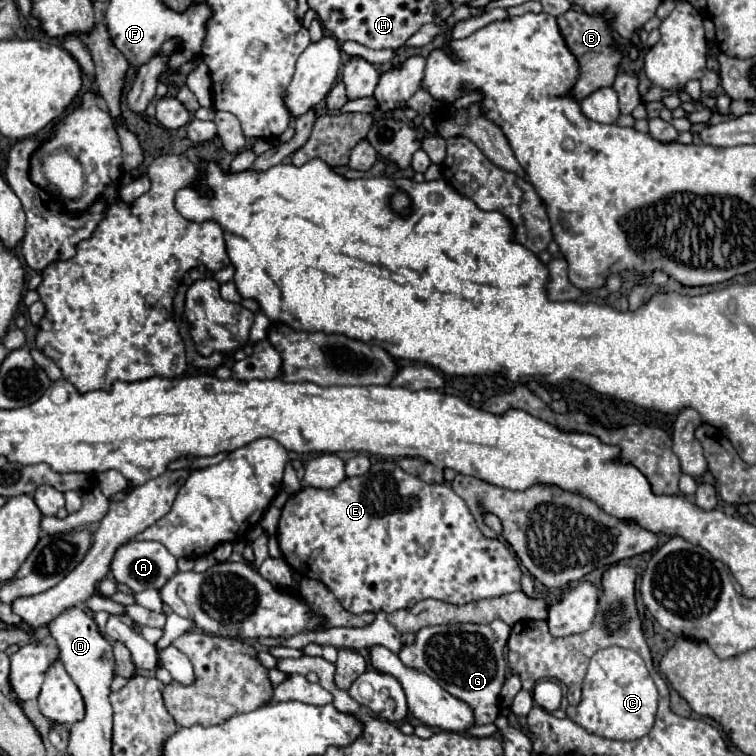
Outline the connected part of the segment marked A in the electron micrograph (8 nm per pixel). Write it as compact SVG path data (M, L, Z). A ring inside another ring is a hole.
M130 541L126 545L122 545L114 559L112 559L112 573L116 577L118 583L128 585L134 593L146 591L146 589L160 589L164 587L164 583L178 573L176 567L176 557L162 545L156 541Z

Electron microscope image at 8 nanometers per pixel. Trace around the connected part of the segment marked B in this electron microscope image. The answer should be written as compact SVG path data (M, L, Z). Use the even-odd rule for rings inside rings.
M576 9L562 13L558 17L558 25L560 25L560 31L562 31L570 51L576 55L576 59L580 63L580 77L570 91L572 97L582 101L596 89L610 87L614 83L614 77L616 77L616 73L620 69L620 61L622 61L622 51L612 41L612 25L600 13L588 15L584 11L576 11Z

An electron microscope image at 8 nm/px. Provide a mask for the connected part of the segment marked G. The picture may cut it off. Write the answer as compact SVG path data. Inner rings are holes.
M496 619L486 625L464 623L464 625L438 625L422 627L416 633L412 645L404 645L398 653L406 667L430 675L438 685L442 685L450 695L466 701L474 709L476 725L494 723L500 713L500 691L506 680L507 661L504 645L507 644L510 627ZM450 657L472 657L470 661L460 661L462 667L450 667Z

